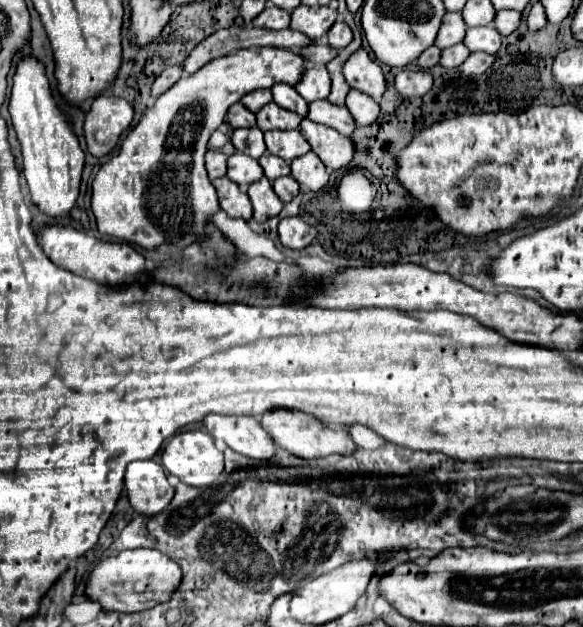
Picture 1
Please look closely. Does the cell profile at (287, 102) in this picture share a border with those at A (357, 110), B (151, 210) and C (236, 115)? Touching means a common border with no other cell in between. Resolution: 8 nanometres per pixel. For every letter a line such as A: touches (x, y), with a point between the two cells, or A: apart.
A: apart
B: touches (283, 82)
C: apart

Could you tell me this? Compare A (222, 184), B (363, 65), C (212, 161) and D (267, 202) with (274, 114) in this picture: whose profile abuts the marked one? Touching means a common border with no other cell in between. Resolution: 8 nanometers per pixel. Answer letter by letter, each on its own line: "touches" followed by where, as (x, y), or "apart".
A: apart
B: apart
C: apart
D: apart

